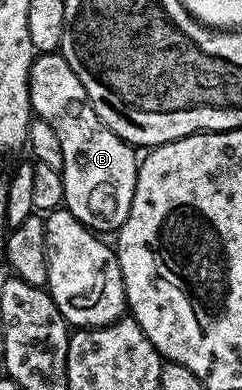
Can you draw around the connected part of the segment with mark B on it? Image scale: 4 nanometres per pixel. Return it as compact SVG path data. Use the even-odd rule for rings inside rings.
M44 52L34 57L34 65L30 71L30 107L33 115L40 120L46 120L48 126L52 126L56 130L56 138L60 138L60 154L62 155L62 199L64 207L80 221L83 226L90 229L95 234L106 234L102 232L117 233L122 223L128 218L128 210L132 210L132 194L136 190L136 178L138 177L139 157L134 157L135 149L126 141L114 133L107 124L103 124L100 117L96 114L96 110L90 105L90 101L86 98L84 86L80 86L80 78L76 78L76 74L72 74L72 66L68 66L68 62L58 52Z

